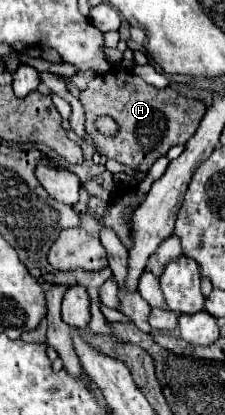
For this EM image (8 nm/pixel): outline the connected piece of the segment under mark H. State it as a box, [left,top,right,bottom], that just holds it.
[81,70,205,172]

